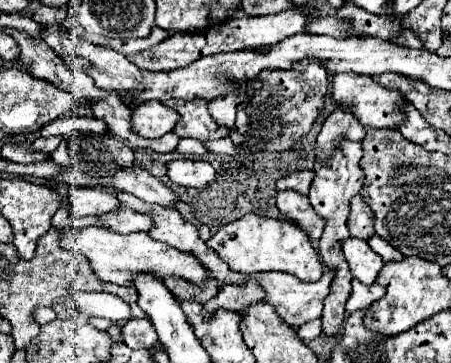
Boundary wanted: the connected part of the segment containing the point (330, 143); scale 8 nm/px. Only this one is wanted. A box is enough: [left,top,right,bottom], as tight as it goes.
[315,109,365,161]

